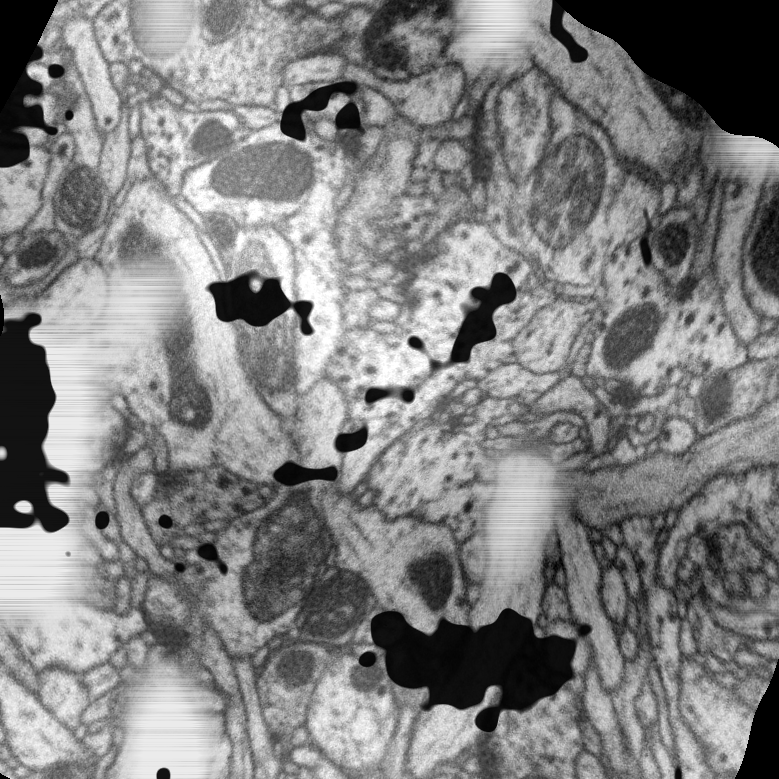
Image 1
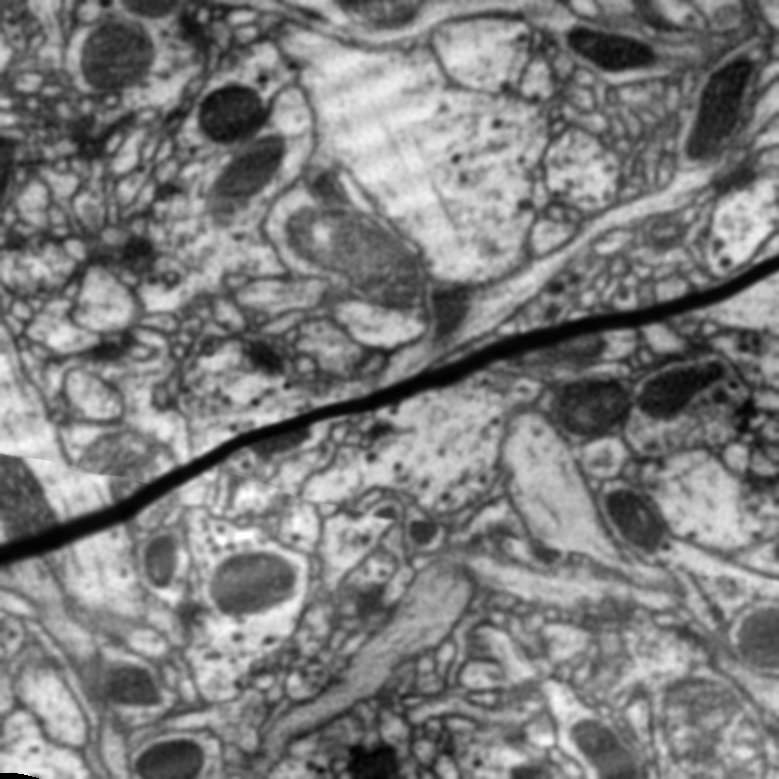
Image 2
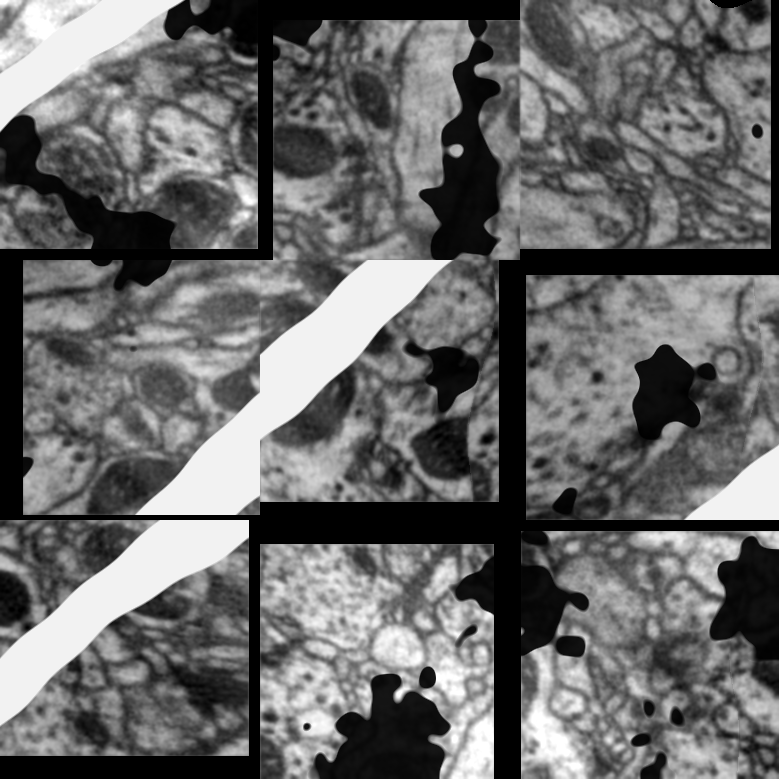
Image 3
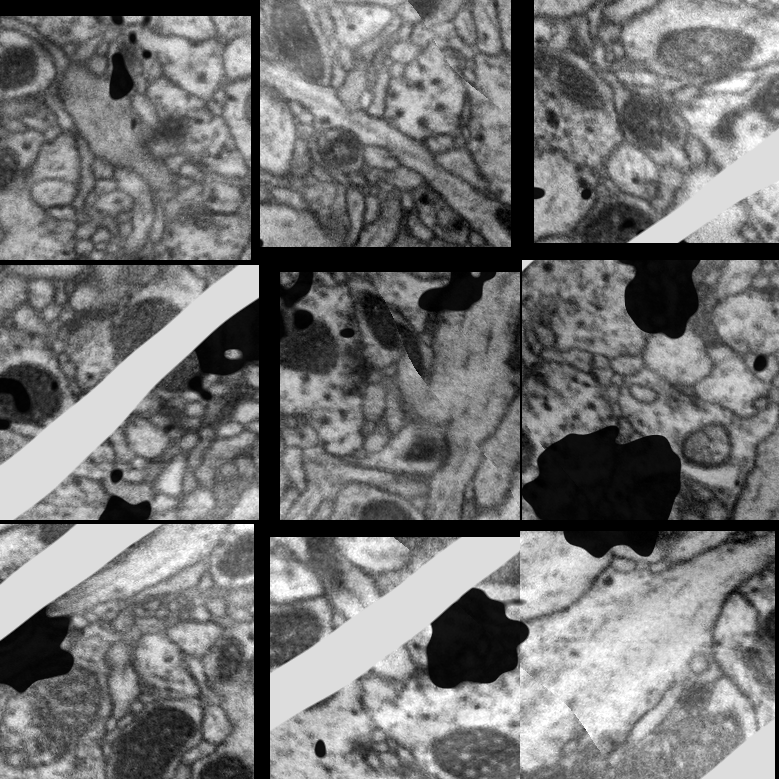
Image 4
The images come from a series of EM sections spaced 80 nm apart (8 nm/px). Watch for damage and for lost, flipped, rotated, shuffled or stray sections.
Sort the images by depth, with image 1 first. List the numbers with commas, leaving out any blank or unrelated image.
1, 2, 4, 3

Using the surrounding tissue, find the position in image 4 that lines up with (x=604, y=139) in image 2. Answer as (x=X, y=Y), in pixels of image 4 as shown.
(x=403, y=61)

